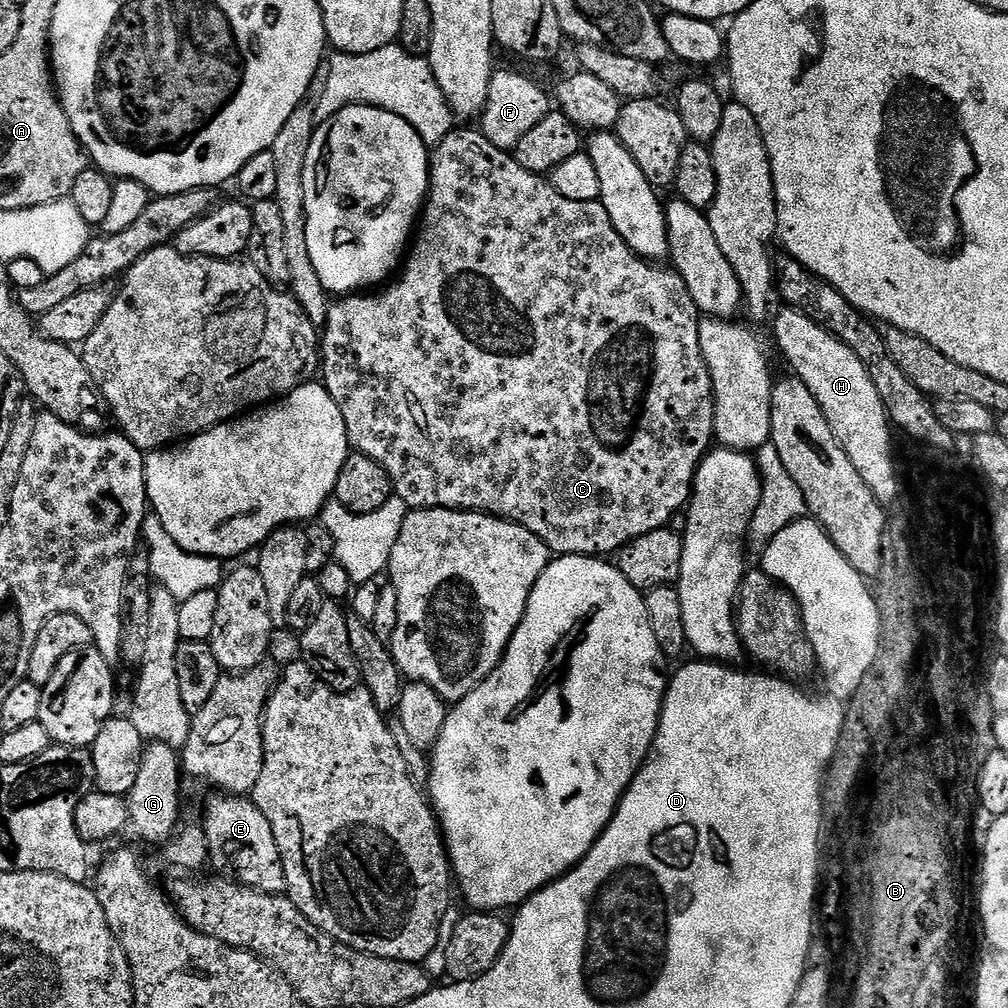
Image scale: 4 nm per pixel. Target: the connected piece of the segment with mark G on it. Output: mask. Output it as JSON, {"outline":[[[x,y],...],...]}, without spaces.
{"outline":[[[159,586],[152,589],[150,602],[150,646],[146,658],[138,665],[140,681],[136,684],[136,697],[132,700],[130,718],[138,734],[142,734],[149,741],[157,740],[160,744],[145,743],[142,770],[138,770],[138,782],[134,782],[134,790],[130,790],[126,797],[128,802],[128,821],[131,831],[148,844],[167,845],[177,833],[178,808],[180,806],[180,776],[182,777],[182,756],[177,750],[183,749],[188,741],[192,729],[193,713],[186,710],[182,702],[182,690],[178,690],[178,646],[182,642],[178,634],[178,610],[180,601],[170,594],[170,590]]]}

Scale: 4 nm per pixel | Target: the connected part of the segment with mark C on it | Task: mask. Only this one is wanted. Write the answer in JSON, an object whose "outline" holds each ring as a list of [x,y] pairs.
{"outline":[[[464,128],[464,129],[462,129],[462,130],[461,130],[461,132],[460,132],[460,129],[459,129],[459,130],[453,130],[453,132],[452,132],[452,133],[451,133],[451,134],[449,134],[449,136],[447,136],[447,137],[446,137],[446,138],[445,138],[445,139],[444,139],[444,141],[443,141],[443,142],[441,142],[441,143],[440,143],[440,144],[437,144],[437,145],[435,145],[435,148],[434,148],[434,151],[433,151],[433,152],[432,152],[432,153],[431,153],[431,156],[430,156],[430,179],[429,179],[429,181],[428,181],[428,198],[427,198],[427,201],[426,201],[426,203],[425,203],[425,205],[424,205],[424,207],[423,207],[423,209],[422,209],[422,219],[421,219],[421,220],[420,220],[420,221],[419,221],[419,224],[418,224],[418,231],[417,231],[417,232],[416,232],[416,233],[415,233],[415,236],[414,236],[414,239],[413,239],[413,240],[412,240],[412,241],[411,241],[411,244],[410,244],[410,251],[409,251],[409,252],[408,252],[408,253],[407,253],[407,256],[406,256],[406,259],[405,259],[405,260],[404,260],[404,261],[403,261],[403,264],[402,264],[402,271],[401,271],[401,272],[400,272],[400,273],[399,273],[399,276],[398,276],[398,279],[397,279],[397,280],[396,280],[396,281],[395,281],[395,282],[392,282],[392,283],[389,283],[389,284],[388,284],[388,285],[387,285],[387,287],[385,287],[385,288],[384,288],[384,289],[383,289],[383,290],[380,290],[380,291],[384,291],[384,290],[385,290],[385,292],[380,292],[380,291],[377,291],[377,292],[376,292],[376,293],[375,293],[375,294],[349,294],[349,295],[347,295],[347,296],[345,296],[345,297],[343,297],[343,298],[340,298],[340,299],[337,299],[337,300],[336,300],[336,301],[335,301],[335,302],[332,302],[332,303],[329,303],[329,306],[328,306],[328,321],[327,321],[327,322],[326,322],[326,326],[325,326],[325,327],[324,327],[324,329],[323,329],[323,330],[322,330],[322,376],[323,376],[323,372],[324,372],[324,377],[322,377],[322,383],[323,383],[323,386],[324,386],[324,389],[326,389],[326,391],[327,391],[327,392],[328,392],[328,393],[329,393],[329,394],[330,394],[330,398],[334,398],[334,402],[338,402],[338,410],[342,410],[342,418],[343,418],[343,419],[344,419],[344,421],[345,421],[345,422],[346,422],[346,434],[347,434],[347,435],[348,435],[348,442],[349,442],[349,445],[350,445],[350,448],[351,448],[351,451],[352,451],[352,452],[353,452],[353,453],[356,453],[356,454],[359,454],[359,455],[362,455],[362,456],[365,456],[365,457],[366,457],[366,458],[370,458],[370,459],[371,459],[371,460],[373,460],[373,461],[374,461],[374,462],[378,462],[378,466],[382,466],[382,467],[383,467],[383,468],[384,468],[384,469],[385,469],[385,470],[386,470],[386,474],[387,474],[387,475],[388,475],[388,477],[389,477],[389,478],[390,478],[390,482],[391,482],[391,483],[392,483],[392,490],[393,490],[393,493],[394,493],[394,494],[395,494],[395,495],[396,495],[396,496],[397,496],[397,497],[398,497],[398,498],[402,498],[402,502],[406,502],[406,503],[407,503],[407,504],[408,504],[408,506],[409,506],[409,509],[412,509],[412,510],[415,510],[415,509],[417,509],[417,508],[454,508],[454,509],[456,509],[456,511],[458,511],[458,512],[486,512],[486,513],[488,513],[488,515],[490,515],[490,516],[498,516],[498,517],[500,517],[500,519],[502,519],[502,520],[511,520],[511,521],[512,521],[512,523],[514,523],[514,524],[517,524],[517,525],[518,525],[518,526],[522,526],[522,527],[523,527],[523,528],[525,528],[525,529],[526,529],[526,530],[530,530],[530,534],[534,534],[534,535],[535,535],[535,536],[537,536],[537,537],[538,537],[538,538],[542,538],[542,542],[543,542],[543,543],[544,543],[544,544],[547,544],[547,545],[548,545],[548,551],[549,551],[549,553],[552,553],[552,554],[555,554],[555,555],[556,555],[556,556],[595,556],[595,557],[597,557],[597,558],[604,558],[604,557],[607,557],[607,556],[608,556],[608,555],[609,555],[609,554],[608,554],[608,553],[607,553],[607,552],[612,552],[612,554],[616,554],[616,553],[619,553],[619,551],[620,551],[620,549],[621,549],[621,548],[625,548],[625,547],[626,547],[626,546],[627,546],[627,545],[628,545],[628,544],[629,544],[629,543],[630,543],[630,541],[631,541],[631,540],[633,540],[633,539],[634,539],[634,538],[642,538],[642,534],[650,534],[650,530],[658,530],[658,529],[659,529],[659,528],[662,528],[662,527],[665,527],[665,526],[668,526],[668,525],[671,525],[671,524],[672,524],[672,523],[673,523],[673,522],[672,522],[672,521],[671,521],[671,520],[672,520],[672,519],[674,519],[674,518],[675,518],[675,516],[676,516],[676,511],[678,511],[678,510],[679,510],[679,508],[680,508],[680,511],[681,511],[681,509],[683,509],[683,508],[684,508],[684,507],[685,507],[685,505],[687,505],[687,503],[688,503],[688,501],[689,501],[689,499],[690,499],[690,493],[691,493],[691,491],[692,491],[692,481],[693,481],[693,480],[695,480],[695,478],[696,478],[696,468],[697,468],[697,467],[698,467],[698,466],[699,466],[699,465],[700,465],[700,462],[701,462],[701,460],[703,460],[703,459],[704,459],[704,457],[705,457],[705,456],[707,456],[707,455],[708,455],[708,453],[709,453],[709,451],[710,451],[710,449],[711,449],[711,448],[712,448],[712,447],[713,447],[713,444],[714,444],[714,433],[715,433],[715,430],[716,430],[716,419],[715,419],[715,418],[714,418],[714,390],[713,390],[713,389],[712,389],[712,379],[711,379],[711,378],[710,378],[710,370],[709,370],[709,369],[708,369],[708,367],[707,367],[707,366],[706,366],[706,362],[705,362],[705,361],[704,361],[704,359],[703,359],[703,358],[702,358],[702,346],[701,346],[701,345],[700,345],[700,343],[699,343],[699,342],[698,342],[698,330],[699,330],[699,329],[700,329],[700,322],[701,322],[701,319],[702,319],[702,313],[701,313],[701,312],[699,312],[699,310],[697,310],[697,309],[696,309],[696,303],[695,303],[695,302],[694,302],[694,298],[690,298],[690,294],[689,294],[689,293],[688,293],[688,291],[687,291],[687,290],[686,290],[686,282],[685,282],[685,281],[684,281],[684,280],[683,280],[683,278],[681,278],[681,277],[680,277],[680,275],[679,275],[679,274],[677,274],[677,272],[676,272],[676,271],[675,271],[675,270],[673,270],[673,269],[672,269],[672,268],[671,268],[671,267],[668,267],[668,266],[657,266],[657,265],[656,265],[656,264],[655,264],[655,263],[652,263],[652,262],[649,262],[649,261],[646,261],[646,260],[643,260],[643,259],[642,259],[642,257],[641,257],[641,256],[639,256],[639,255],[638,255],[638,254],[634,254],[634,250],[630,250],[630,246],[626,246],[626,242],[625,242],[625,241],[624,241],[624,239],[623,239],[623,238],[622,238],[622,234],[618,234],[618,230],[614,230],[614,222],[610,222],[610,214],[606,214],[606,206],[602,206],[602,205],[601,205],[601,204],[600,204],[600,201],[599,201],[599,200],[591,200],[591,201],[590,201],[590,202],[574,202],[574,201],[573,201],[573,200],[571,200],[571,199],[570,199],[570,198],[562,198],[562,194],[558,194],[558,190],[557,190],[557,189],[556,189],[556,187],[555,187],[555,186],[554,186],[554,185],[553,185],[553,184],[552,184],[552,183],[550,183],[550,182],[549,182],[549,181],[548,181],[548,180],[547,180],[547,179],[545,179],[545,177],[544,177],[544,176],[543,176],[543,175],[540,175],[540,174],[537,174],[537,173],[535,173],[535,172],[531,172],[531,171],[530,171],[530,170],[526,170],[526,169],[525,169],[525,168],[523,168],[523,167],[522,167],[522,166],[518,166],[518,162],[517,162],[517,161],[516,161],[516,158],[515,158],[515,155],[513,155],[513,153],[512,153],[512,152],[511,152],[511,151],[508,151],[508,150],[505,150],[505,149],[502,149],[502,148],[499,148],[499,147],[498,147],[498,146],[494,146],[494,145],[493,145],[493,144],[491,144],[491,143],[490,143],[490,142],[489,142],[489,141],[488,141],[488,139],[486,139],[486,137],[485,137],[485,136],[484,136],[484,134],[483,134],[483,132],[481,132],[481,131],[479,131],[479,130],[473,130],[473,132],[471,132],[471,130],[470,130],[470,129],[468,129],[468,128]]]}

